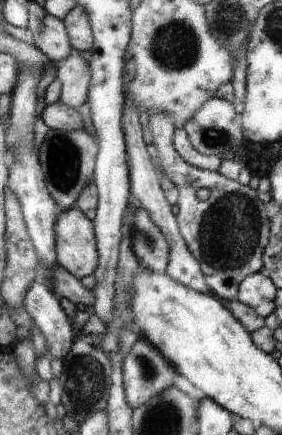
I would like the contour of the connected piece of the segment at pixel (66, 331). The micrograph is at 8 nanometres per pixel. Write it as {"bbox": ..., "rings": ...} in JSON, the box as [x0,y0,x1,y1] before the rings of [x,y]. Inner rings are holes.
{"bbox":[23,279,76,358],"rings":[[[37,279],[24,296],[23,307],[33,324],[40,328],[53,358],[65,356],[71,349],[76,331],[60,305],[60,298],[46,283]]]}

